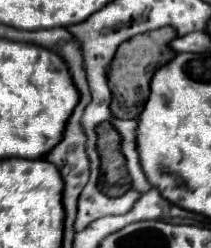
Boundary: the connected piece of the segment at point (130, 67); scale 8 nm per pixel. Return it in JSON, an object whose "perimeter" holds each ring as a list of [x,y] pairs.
{"perimeter":[[[160,27],[156,31],[148,31],[142,35],[136,35],[128,41],[124,41],[118,47],[118,53],[114,61],[110,63],[110,75],[108,75],[108,85],[112,91],[112,113],[118,119],[138,119],[146,101],[148,101],[148,87],[150,79],[156,69],[164,67],[172,57],[176,57],[176,51],[170,47],[170,41],[176,39],[176,29],[174,27]]]}

